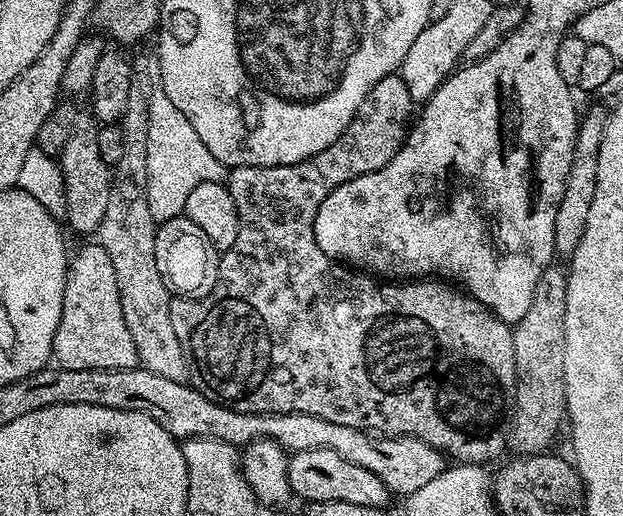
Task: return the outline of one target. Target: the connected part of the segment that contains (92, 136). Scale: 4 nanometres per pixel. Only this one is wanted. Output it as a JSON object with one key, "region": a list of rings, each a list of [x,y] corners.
{"region":[[[80,114],[71,131],[71,137],[67,137],[67,145],[63,145],[59,156],[61,172],[65,174],[65,209],[67,212],[67,220],[78,231],[79,234],[85,235],[81,237],[89,237],[89,235],[100,228],[103,221],[103,213],[107,213],[107,193],[111,189],[111,167],[110,164],[103,161],[103,157],[99,157],[99,141],[97,140],[97,123],[92,114]]]}

